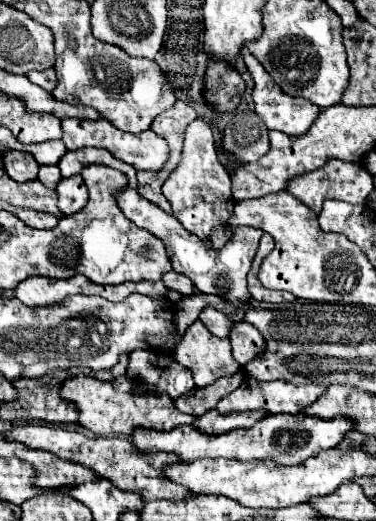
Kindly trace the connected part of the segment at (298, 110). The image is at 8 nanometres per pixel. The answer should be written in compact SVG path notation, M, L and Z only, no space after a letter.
M244 51L244 63L246 63L246 67L252 73L254 83L256 83L254 85L254 93L252 93L254 105L256 105L256 113L266 123L266 127L268 129L278 129L278 131L282 131L286 135L296 135L296 137L304 135L310 129L310 125L316 121L316 117L320 115L320 107L314 105L312 101L302 99L302 97L284 95L282 89L278 89L278 85L274 85L272 77L268 77L266 69L254 57L250 57L250 53L246 53L246 51Z

